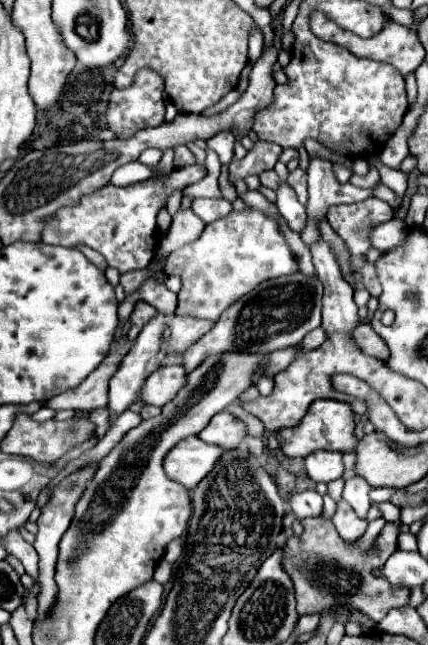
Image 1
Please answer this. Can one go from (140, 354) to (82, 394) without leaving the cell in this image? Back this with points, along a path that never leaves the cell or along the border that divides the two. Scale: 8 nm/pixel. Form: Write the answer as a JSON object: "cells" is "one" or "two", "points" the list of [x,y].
{"cells":"two","points":[[106,408],[109,381],[118,371],[120,362],[129,355],[134,341]]}

